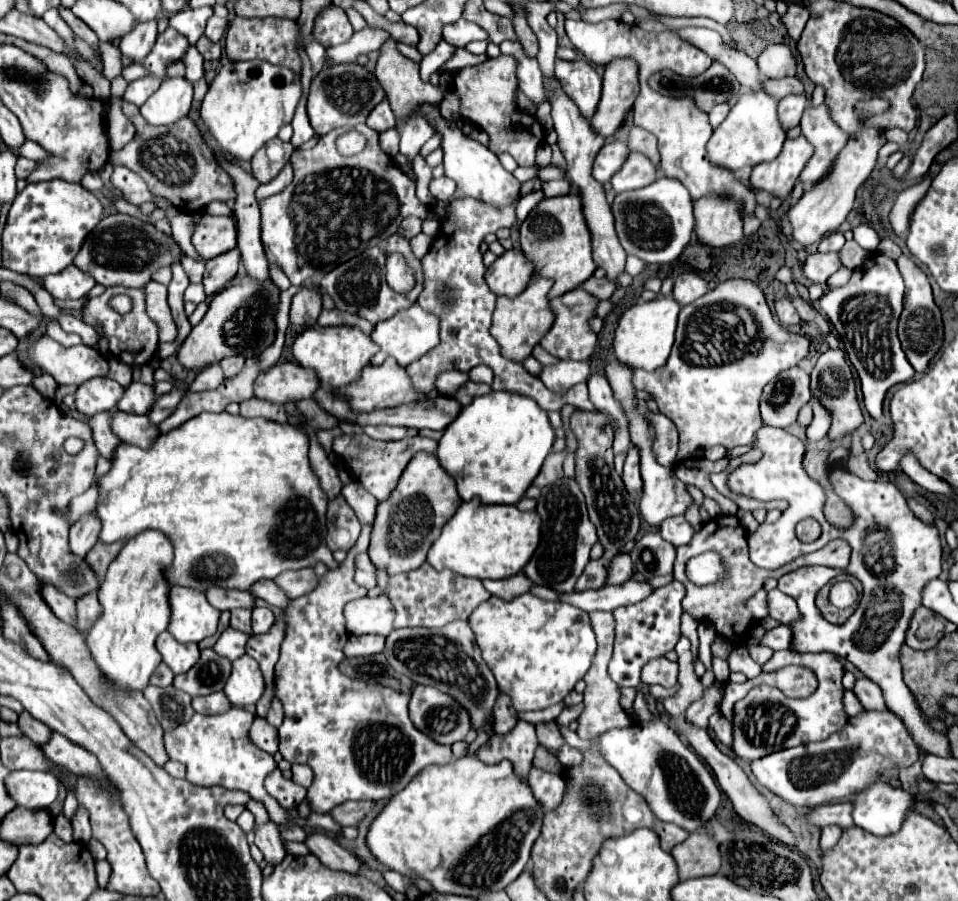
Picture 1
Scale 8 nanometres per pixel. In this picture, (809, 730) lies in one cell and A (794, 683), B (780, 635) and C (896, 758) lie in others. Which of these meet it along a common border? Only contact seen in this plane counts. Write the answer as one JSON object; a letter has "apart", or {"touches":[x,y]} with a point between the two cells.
{"A":{"touches":[814,689]},"B":{"touches":[782,649]},"C":{"touches":[800,744]}}

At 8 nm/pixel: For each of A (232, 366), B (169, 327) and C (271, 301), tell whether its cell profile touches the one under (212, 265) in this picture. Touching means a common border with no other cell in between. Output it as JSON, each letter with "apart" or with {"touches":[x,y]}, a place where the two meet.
{"A":"apart","B":"apart","C":{"touches":[223,288]}}

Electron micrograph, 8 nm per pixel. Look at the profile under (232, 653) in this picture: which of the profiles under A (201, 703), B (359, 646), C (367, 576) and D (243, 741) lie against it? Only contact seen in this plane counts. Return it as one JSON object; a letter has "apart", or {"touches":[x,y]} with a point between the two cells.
{"A":"apart","B":"apart","C":"apart","D":"apart"}

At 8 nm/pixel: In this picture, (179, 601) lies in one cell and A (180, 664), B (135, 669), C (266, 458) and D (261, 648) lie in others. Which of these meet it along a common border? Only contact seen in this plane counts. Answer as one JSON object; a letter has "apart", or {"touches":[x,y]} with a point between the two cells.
{"A":{"touches":[179,640]},"B":{"touches":[169,607]},"C":{"touches":[188,587]},"D":"apart"}

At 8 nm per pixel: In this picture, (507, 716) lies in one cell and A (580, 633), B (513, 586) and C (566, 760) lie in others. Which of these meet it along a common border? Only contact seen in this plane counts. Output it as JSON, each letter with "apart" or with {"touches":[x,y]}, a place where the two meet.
{"A":{"touches":[509,699]},"B":"apart","C":"apart"}

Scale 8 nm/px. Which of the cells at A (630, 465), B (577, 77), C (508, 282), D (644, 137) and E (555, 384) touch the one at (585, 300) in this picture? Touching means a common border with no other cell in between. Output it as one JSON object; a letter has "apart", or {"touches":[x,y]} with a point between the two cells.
{"A":"apart","B":"apart","C":"apart","D":"apart","E":{"touches":[572,359]}}

